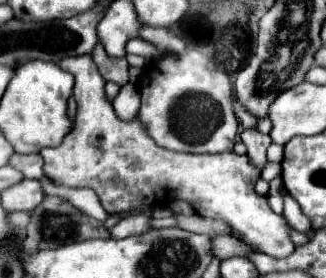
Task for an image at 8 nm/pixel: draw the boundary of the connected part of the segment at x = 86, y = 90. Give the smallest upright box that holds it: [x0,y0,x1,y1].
[43,55,295,259]

